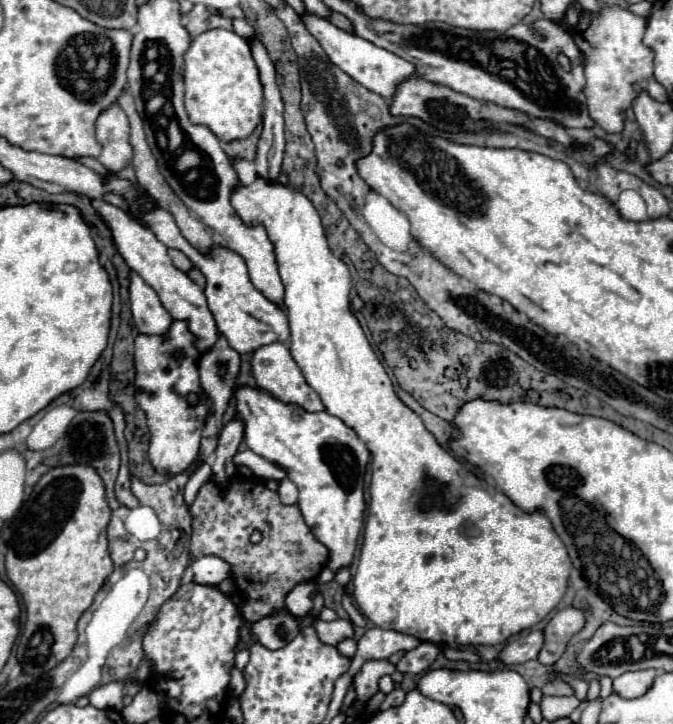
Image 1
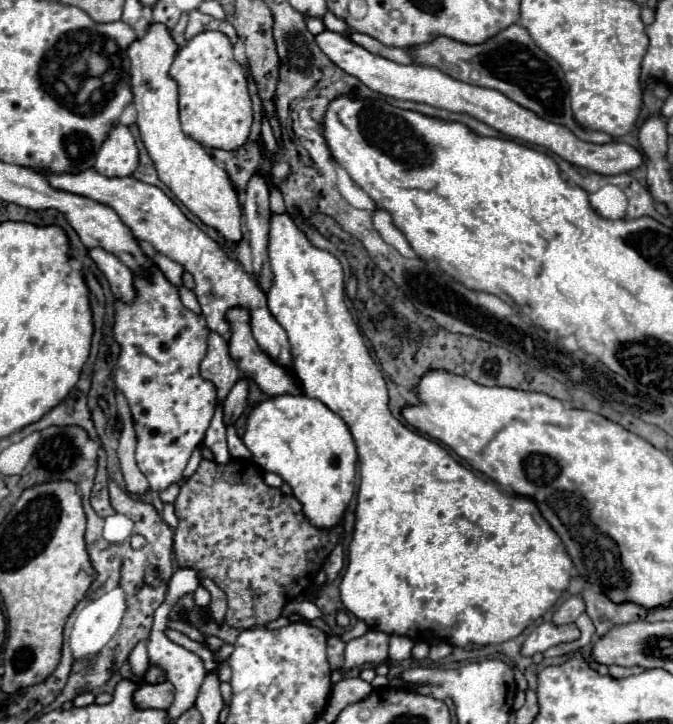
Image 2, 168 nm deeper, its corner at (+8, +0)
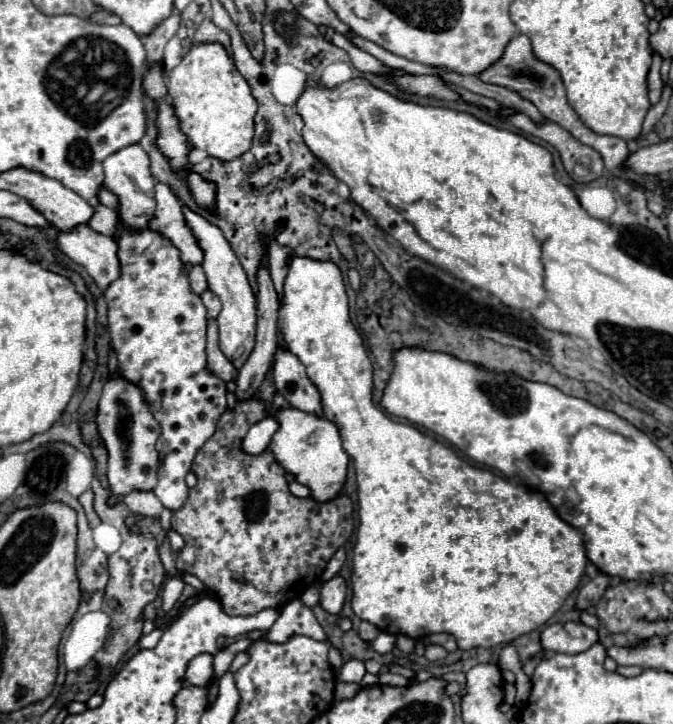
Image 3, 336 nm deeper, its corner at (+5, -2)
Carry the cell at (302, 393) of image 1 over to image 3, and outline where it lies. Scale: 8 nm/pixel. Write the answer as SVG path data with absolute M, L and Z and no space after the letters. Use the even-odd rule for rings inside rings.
M183 207L187 225L191 227L191 231L195 233L203 253L205 253L205 261L203 261L203 271L207 275L209 281L209 289L221 299L223 303L223 311L217 317L219 323L219 339L221 339L221 351L223 355L233 363L235 369L241 369L243 363L247 361L247 357L251 355L253 347L255 347L255 327L257 327L257 315L255 315L255 295L249 287L247 275L237 259L237 255L233 253L231 245L227 243L227 239L223 237L221 229L211 225L209 221L205 221L201 215L189 211L187 207Z

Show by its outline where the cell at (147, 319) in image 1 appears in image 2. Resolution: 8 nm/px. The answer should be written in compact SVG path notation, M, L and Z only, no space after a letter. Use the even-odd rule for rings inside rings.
M94 247L94 249L88 249L88 257L104 273L116 299L132 301L132 297L136 297L136 291L132 289L132 271L116 255L104 251L102 247Z

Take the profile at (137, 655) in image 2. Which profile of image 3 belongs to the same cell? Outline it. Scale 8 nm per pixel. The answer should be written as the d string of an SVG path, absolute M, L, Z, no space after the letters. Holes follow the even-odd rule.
M155 629L155 631L149 633L149 635L143 635L143 637L139 639L139 649L143 651L143 649L151 649L151 647L155 647L155 645L159 643L161 635L163 635L161 629Z

